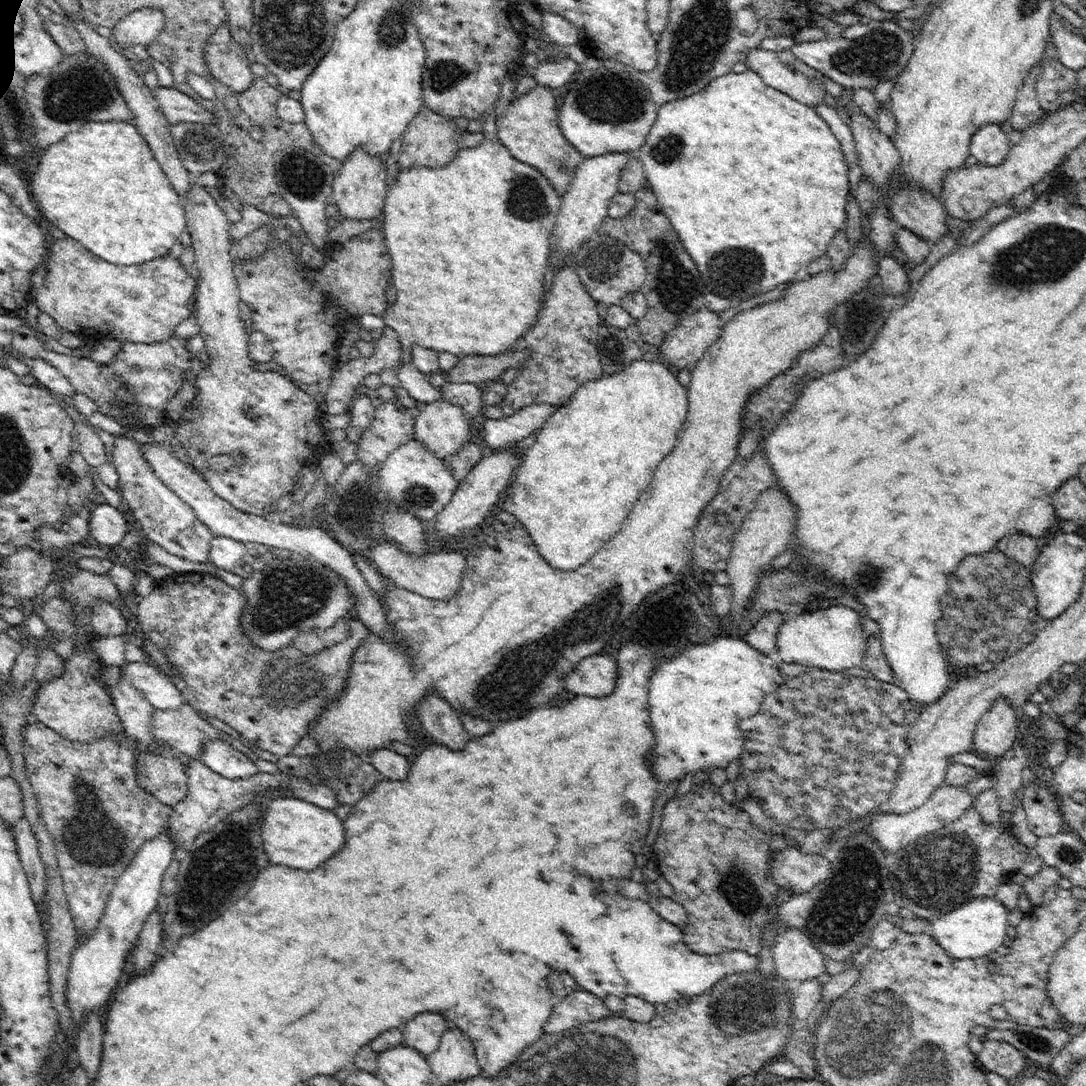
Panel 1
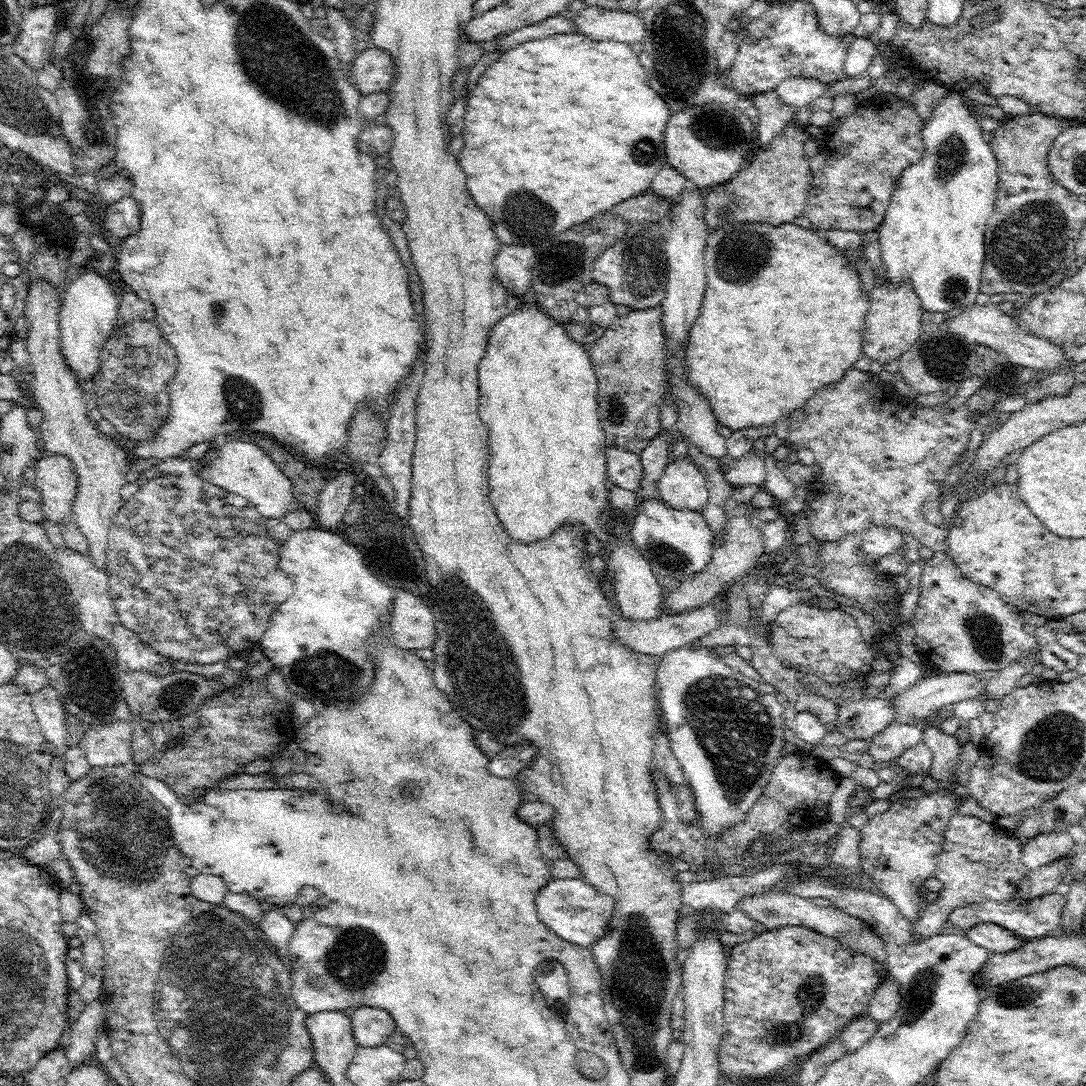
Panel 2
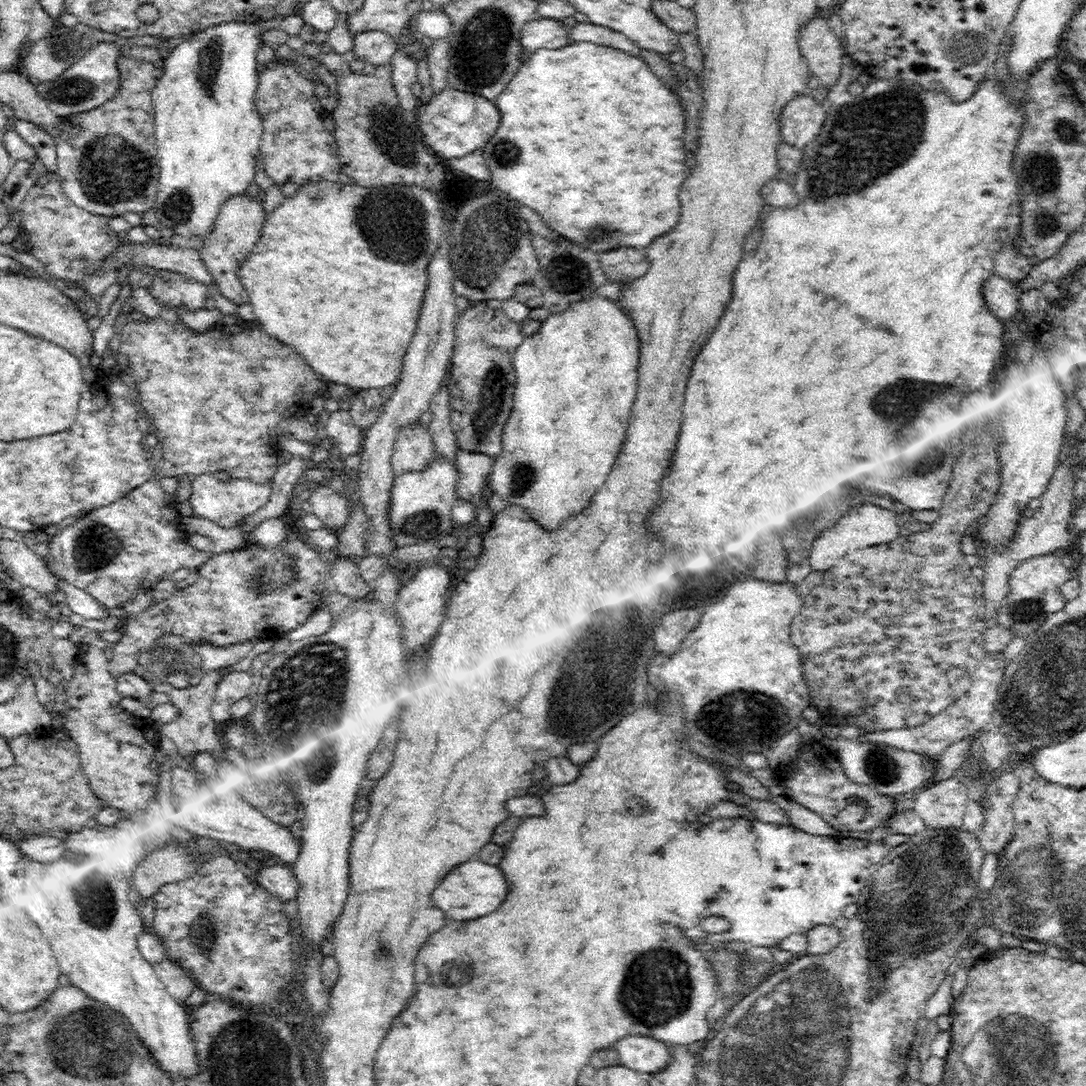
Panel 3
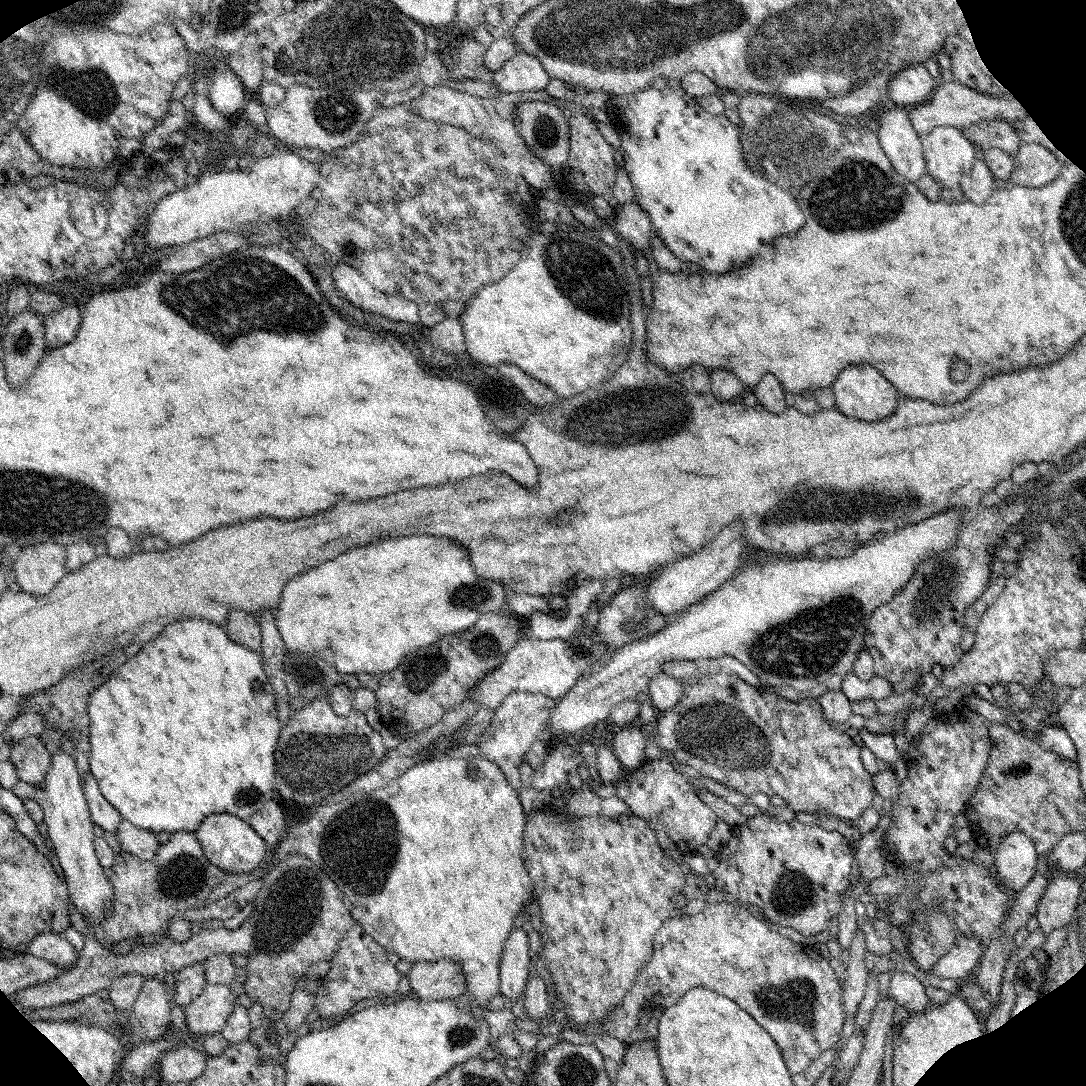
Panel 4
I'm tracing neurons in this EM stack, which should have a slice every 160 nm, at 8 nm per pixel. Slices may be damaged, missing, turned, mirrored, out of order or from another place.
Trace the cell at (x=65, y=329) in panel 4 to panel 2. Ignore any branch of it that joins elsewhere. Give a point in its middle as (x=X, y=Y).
(x=122, y=218)

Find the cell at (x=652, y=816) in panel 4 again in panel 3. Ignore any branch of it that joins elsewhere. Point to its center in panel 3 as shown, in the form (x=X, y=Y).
(x=227, y=503)

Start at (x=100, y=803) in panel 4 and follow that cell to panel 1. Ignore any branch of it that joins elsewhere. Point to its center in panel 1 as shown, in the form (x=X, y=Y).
(x=842, y=132)

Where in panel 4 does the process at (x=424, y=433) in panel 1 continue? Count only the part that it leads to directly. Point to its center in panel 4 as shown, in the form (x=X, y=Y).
(x=515, y=722)

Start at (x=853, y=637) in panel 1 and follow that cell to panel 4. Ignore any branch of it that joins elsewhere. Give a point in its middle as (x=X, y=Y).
(x=352, y=286)

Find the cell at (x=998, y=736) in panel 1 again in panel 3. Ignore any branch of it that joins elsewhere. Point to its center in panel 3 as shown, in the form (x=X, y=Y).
(x=1035, y=594)

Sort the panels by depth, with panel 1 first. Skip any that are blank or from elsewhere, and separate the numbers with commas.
1, 2, 3, 4

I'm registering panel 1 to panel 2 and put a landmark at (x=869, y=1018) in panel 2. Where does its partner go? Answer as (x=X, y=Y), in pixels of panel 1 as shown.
(x=13, y=771)

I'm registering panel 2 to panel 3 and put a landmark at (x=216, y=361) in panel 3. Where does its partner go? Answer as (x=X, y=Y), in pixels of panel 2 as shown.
(x=888, y=418)

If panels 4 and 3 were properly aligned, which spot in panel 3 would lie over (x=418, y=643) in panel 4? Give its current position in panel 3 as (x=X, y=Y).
(x=526, y=388)

